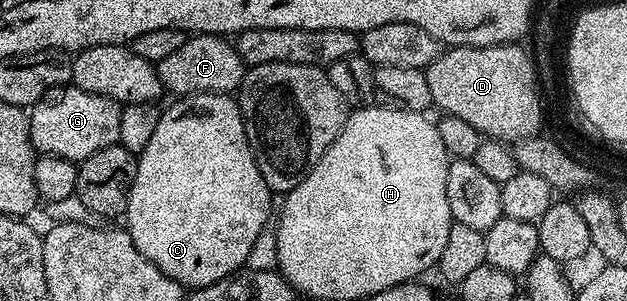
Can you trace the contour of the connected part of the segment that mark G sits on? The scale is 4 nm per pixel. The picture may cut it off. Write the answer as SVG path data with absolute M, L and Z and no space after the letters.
M77 87L63 88L58 95L55 101L47 100L45 103L39 103L28 113L30 142L34 144L39 154L63 157L81 163L96 155L96 151L104 151L104 147L118 144L122 114L122 105L119 102L113 101L111 97Z

